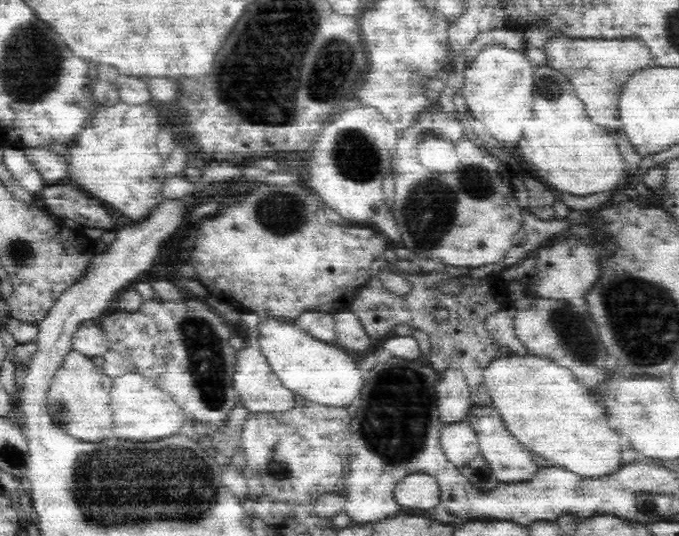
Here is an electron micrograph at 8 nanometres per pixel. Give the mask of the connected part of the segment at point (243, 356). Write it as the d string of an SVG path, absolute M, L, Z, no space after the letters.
M246 344L244 348L236 350L232 363L232 384L238 400L249 412L276 412L295 404L293 392L280 383L254 345Z

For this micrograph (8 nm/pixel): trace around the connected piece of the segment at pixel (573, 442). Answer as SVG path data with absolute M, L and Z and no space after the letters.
M512 354L494 358L483 368L483 377L491 405L498 409L506 430L510 430L510 434L514 434L518 442L522 442L530 452L544 456L552 466L562 466L586 478L610 474L620 468L618 432L608 426L604 408L590 400L586 388L574 380L570 370L542 356Z

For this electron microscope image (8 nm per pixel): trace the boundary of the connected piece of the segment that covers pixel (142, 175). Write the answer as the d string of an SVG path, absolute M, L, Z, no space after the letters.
M121 101L113 106L95 104L85 127L80 128L80 132L76 133L72 145L66 147L68 150L62 152L68 159L69 176L82 185L86 192L105 200L132 220L138 221L147 218L164 199L161 191L165 178L164 169L156 150L157 134L160 128L158 128L152 104L154 102L127 104Z

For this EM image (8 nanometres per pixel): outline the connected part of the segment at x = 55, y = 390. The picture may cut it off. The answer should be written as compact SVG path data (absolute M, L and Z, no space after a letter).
M71 350L60 370L51 378L47 394L47 412L53 421L72 438L82 442L100 442L110 438L112 414L110 414L110 378L93 364L92 358Z

